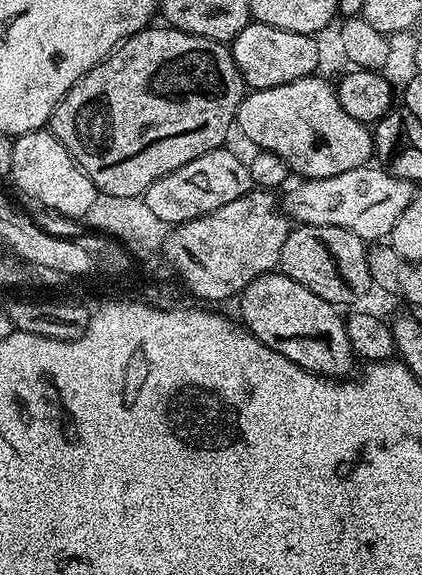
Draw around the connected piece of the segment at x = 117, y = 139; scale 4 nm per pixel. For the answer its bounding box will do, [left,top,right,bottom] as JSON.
[49,25,244,199]

